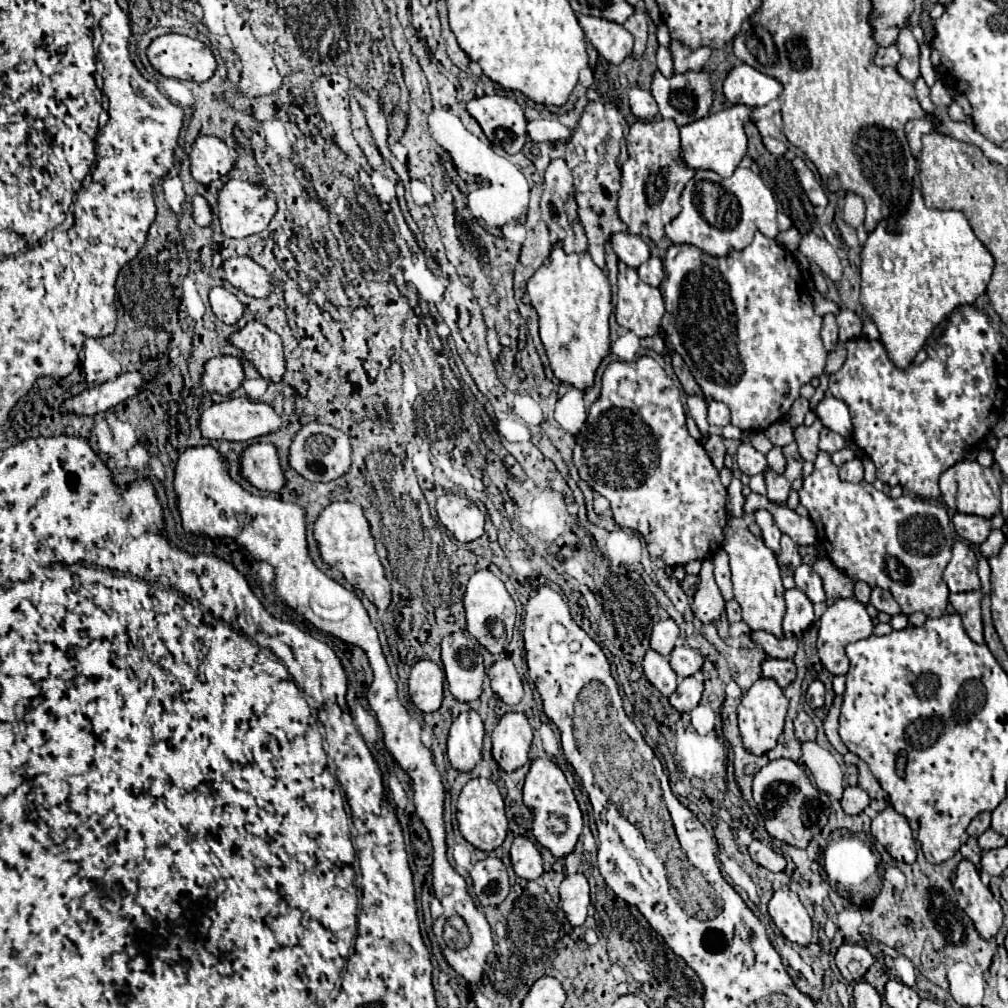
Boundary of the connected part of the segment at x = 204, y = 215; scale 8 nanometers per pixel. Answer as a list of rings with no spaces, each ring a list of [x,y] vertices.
[[[193,196],[193,220],[199,226],[209,226],[213,222],[213,210],[203,196]]]

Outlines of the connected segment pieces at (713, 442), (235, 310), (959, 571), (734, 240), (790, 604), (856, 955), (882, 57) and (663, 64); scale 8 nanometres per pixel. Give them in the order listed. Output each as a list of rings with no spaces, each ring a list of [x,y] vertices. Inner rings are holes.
[[[711,434],[705,442],[705,450],[713,462],[713,466],[717,468],[717,472],[723,470],[723,462],[725,462],[725,446],[723,446],[723,438],[719,434]]]
[[[217,286],[209,292],[209,304],[211,304],[215,316],[219,320],[223,320],[225,324],[237,324],[245,314],[245,308],[239,302],[239,298],[235,294],[231,294],[229,290],[225,290],[223,286]]]
[[[957,540],[953,546],[953,558],[949,560],[943,578],[949,586],[951,592],[969,592],[969,590],[979,590],[981,582],[977,576],[977,556],[973,548]]]
[[[737,168],[735,174],[727,180],[723,180],[719,174],[715,174],[711,170],[699,170],[687,182],[687,188],[683,190],[681,214],[665,228],[667,238],[673,244],[693,244],[715,258],[723,258],[735,250],[747,248],[747,244],[751,244],[751,236],[755,234],[755,230],[759,230],[767,238],[775,238],[779,234],[779,230],[777,230],[777,204],[775,204],[771,190],[763,184],[761,176],[749,168]],[[703,182],[711,182],[711,184],[715,184],[715,188],[723,190],[723,196],[717,202],[717,206],[721,204],[721,228],[713,226],[703,216],[703,204],[717,200],[717,198],[709,196],[709,192],[701,190]]]
[[[799,588],[787,590],[785,602],[787,602],[787,614],[783,618],[783,630],[801,636],[817,620],[813,604]]]
[[[843,944],[835,954],[835,964],[845,980],[859,982],[873,964],[873,956],[863,944]]]
[[[887,46],[887,48],[879,48],[877,56],[875,56],[875,64],[877,66],[897,66],[901,54],[897,50],[897,46]]]
[[[661,45],[658,47],[656,67],[665,77],[672,75],[673,57],[669,48]]]

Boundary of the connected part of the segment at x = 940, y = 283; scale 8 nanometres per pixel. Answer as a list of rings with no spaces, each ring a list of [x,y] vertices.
[[[915,184],[905,210],[901,214],[883,218],[869,234],[861,250],[861,304],[877,324],[881,342],[887,348],[893,364],[907,368],[915,354],[923,348],[927,336],[949,312],[953,312],[959,304],[973,304],[977,296],[987,290],[993,266],[995,260],[991,252],[975,236],[969,220],[959,210],[941,212],[927,208],[921,188]]]

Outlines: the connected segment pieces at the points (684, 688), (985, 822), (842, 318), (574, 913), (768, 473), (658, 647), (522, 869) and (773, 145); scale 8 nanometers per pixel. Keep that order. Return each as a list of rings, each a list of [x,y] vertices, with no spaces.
[[[687,676],[679,682],[677,690],[669,696],[669,702],[679,712],[691,712],[699,704],[701,694],[703,694],[703,682],[695,676]]]
[[[981,812],[977,818],[973,818],[973,822],[967,828],[969,836],[981,836],[987,828],[991,826],[991,812]]]
[[[841,310],[837,314],[837,324],[839,324],[839,340],[841,342],[847,342],[851,338],[859,338],[863,332],[863,322],[861,318],[851,312],[851,310]]]
[[[569,874],[561,882],[561,906],[573,926],[581,926],[589,910],[589,882],[583,874]]]
[[[771,466],[765,468],[763,476],[765,476],[765,484],[767,484],[767,498],[785,502],[789,496],[789,490],[791,490],[791,484],[785,480],[785,476],[779,476]]]
[[[665,618],[653,624],[653,632],[651,632],[651,648],[663,656],[671,654],[671,650],[675,648],[675,642],[679,638],[679,626],[675,624],[675,620]]]
[[[517,836],[511,846],[511,864],[519,878],[537,880],[543,874],[543,858],[527,836]]]
[[[763,138],[763,144],[765,148],[773,154],[773,156],[783,156],[787,152],[787,144],[777,140],[777,138]]]

